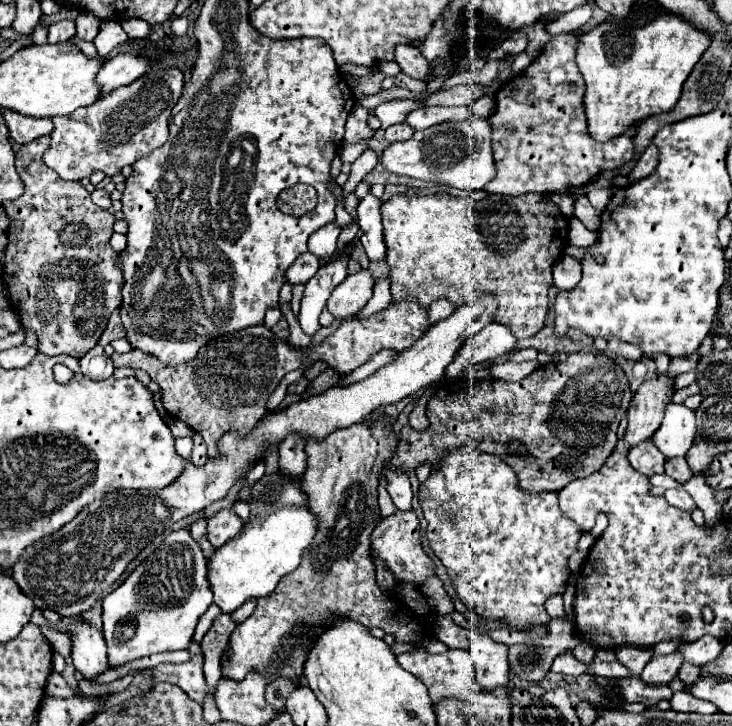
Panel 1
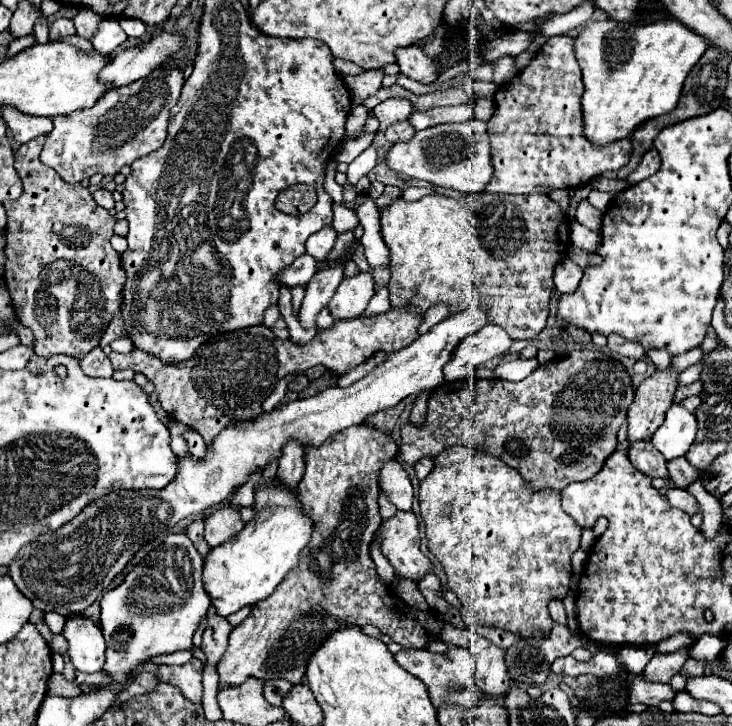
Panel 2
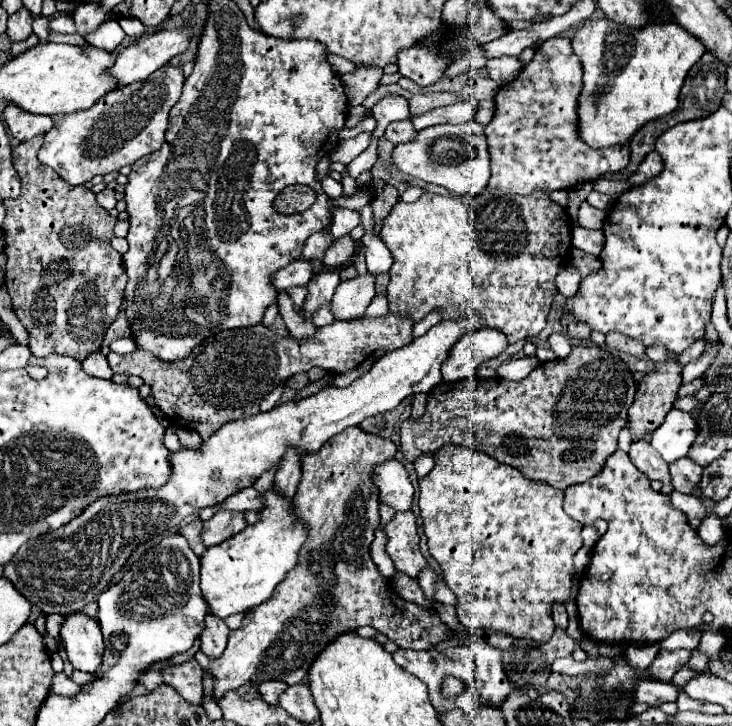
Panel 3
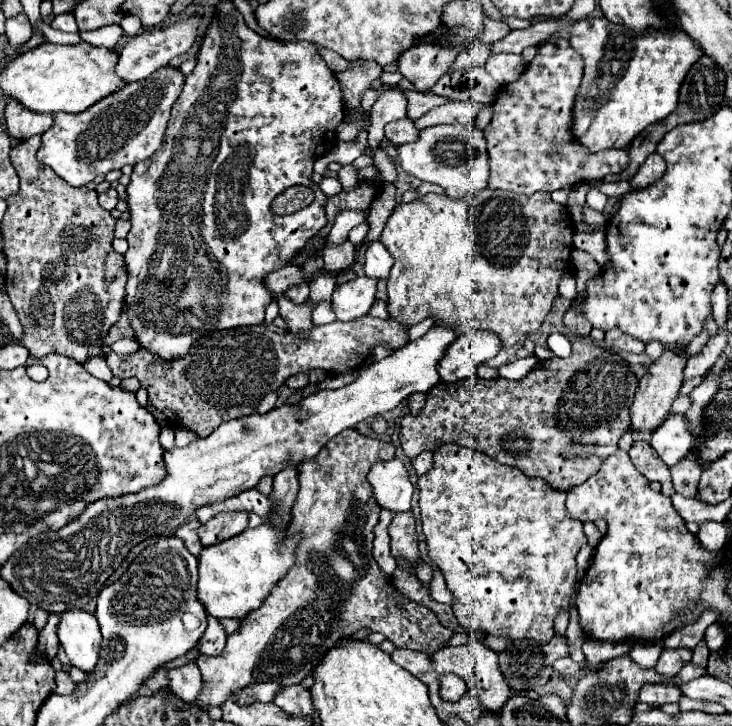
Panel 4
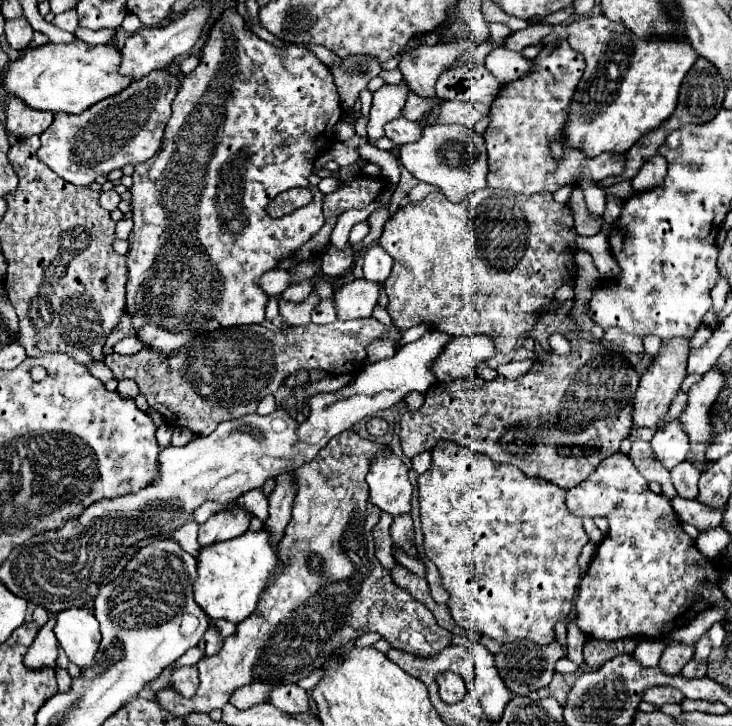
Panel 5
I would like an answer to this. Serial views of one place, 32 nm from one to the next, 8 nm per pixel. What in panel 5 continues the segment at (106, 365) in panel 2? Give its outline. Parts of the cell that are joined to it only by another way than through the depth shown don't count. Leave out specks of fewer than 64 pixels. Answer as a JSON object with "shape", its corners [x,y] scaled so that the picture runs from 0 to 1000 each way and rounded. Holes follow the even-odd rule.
{"shape":[[[128,496],[126,501],[120,501],[117,504],[120,507],[120,512],[126,512],[137,526],[148,526],[148,523],[153,523],[156,521],[156,515],[153,515],[153,510],[139,499],[139,496]]]}

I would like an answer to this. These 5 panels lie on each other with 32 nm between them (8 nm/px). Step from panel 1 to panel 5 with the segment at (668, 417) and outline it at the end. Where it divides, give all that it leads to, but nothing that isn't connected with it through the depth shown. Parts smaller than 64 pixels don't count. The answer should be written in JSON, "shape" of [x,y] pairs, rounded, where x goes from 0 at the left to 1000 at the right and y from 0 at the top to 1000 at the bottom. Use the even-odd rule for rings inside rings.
{"shape":[[[926,576],[913,581],[904,592],[899,592],[888,612],[891,612],[891,620],[893,620],[896,631],[913,647],[921,645],[923,639],[929,639],[932,634],[937,634],[937,625],[940,625],[940,617],[943,617],[940,598],[934,595]]]}

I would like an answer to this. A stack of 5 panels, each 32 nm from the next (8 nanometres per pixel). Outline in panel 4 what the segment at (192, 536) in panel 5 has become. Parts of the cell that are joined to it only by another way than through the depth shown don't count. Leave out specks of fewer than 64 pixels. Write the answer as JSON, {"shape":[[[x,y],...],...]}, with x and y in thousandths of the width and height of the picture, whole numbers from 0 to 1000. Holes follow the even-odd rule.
{"shape":[[[265,713],[265,716],[260,716],[260,719],[251,722],[251,725],[246,725],[246,727],[238,733],[243,741],[251,744],[254,755],[257,755],[265,766],[270,766],[270,763],[279,758],[279,752],[270,747],[270,744],[273,744],[273,741],[270,741],[270,727],[273,727],[273,719]]]}

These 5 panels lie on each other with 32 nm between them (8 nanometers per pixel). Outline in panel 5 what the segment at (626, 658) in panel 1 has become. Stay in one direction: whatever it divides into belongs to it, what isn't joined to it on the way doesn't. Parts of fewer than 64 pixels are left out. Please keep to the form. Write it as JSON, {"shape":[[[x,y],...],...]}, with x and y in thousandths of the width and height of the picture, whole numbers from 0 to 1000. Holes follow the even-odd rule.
{"shape":[[[907,879],[877,882],[869,890],[869,898],[863,904],[869,904],[869,909],[874,909],[874,915],[880,915],[885,920],[885,917],[896,917],[899,915],[904,898],[907,898]]]}

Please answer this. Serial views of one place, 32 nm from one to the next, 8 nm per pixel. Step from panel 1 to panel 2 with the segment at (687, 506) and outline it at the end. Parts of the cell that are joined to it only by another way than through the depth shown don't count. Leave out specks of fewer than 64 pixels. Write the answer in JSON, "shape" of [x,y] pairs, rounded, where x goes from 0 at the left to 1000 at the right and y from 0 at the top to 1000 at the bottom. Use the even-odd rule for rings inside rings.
{"shape":[[[918,672],[918,675],[913,675],[913,678],[910,678],[910,686],[913,686],[913,691],[915,691],[921,700],[929,700],[929,702],[934,702],[934,705],[943,708],[943,711],[945,711],[948,705],[956,705],[948,683],[940,680],[934,672]]]}

